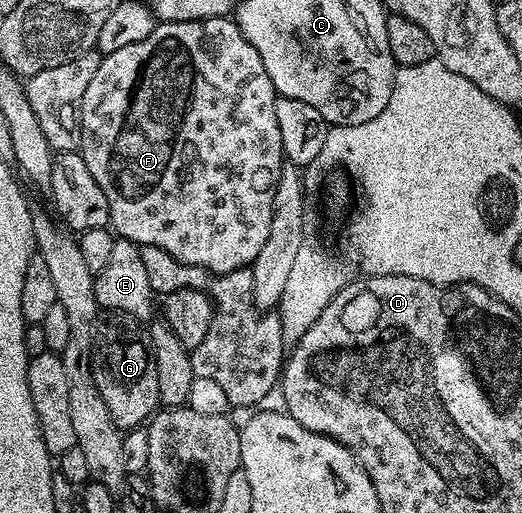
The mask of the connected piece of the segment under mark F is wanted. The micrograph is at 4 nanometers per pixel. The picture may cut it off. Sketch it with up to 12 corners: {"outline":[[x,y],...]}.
{"outline":[[227,17],[103,56],[81,154],[114,234],[250,267],[285,162]]}

